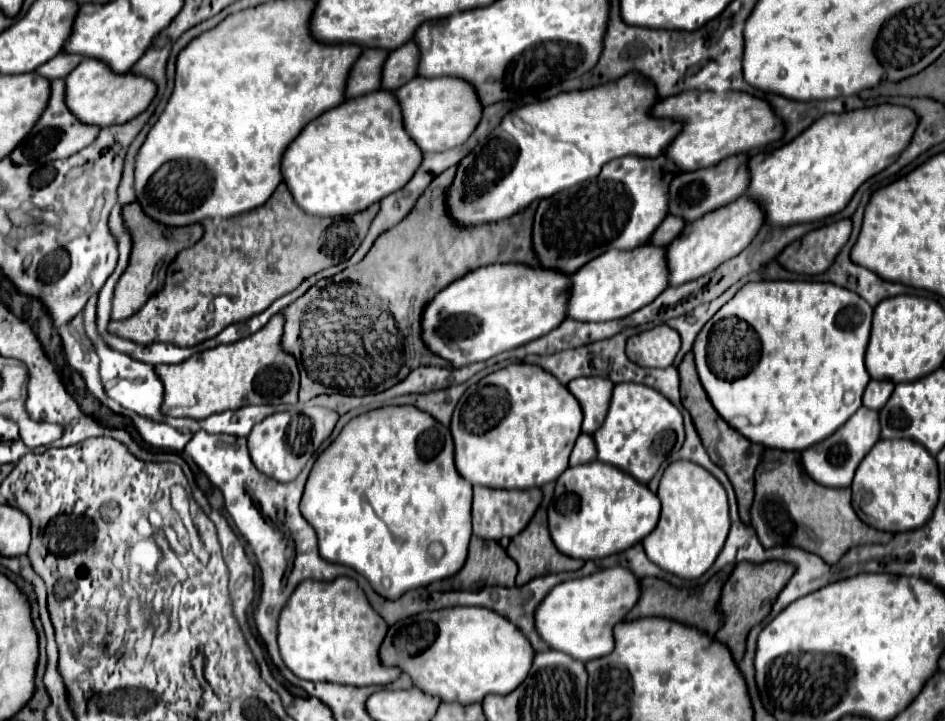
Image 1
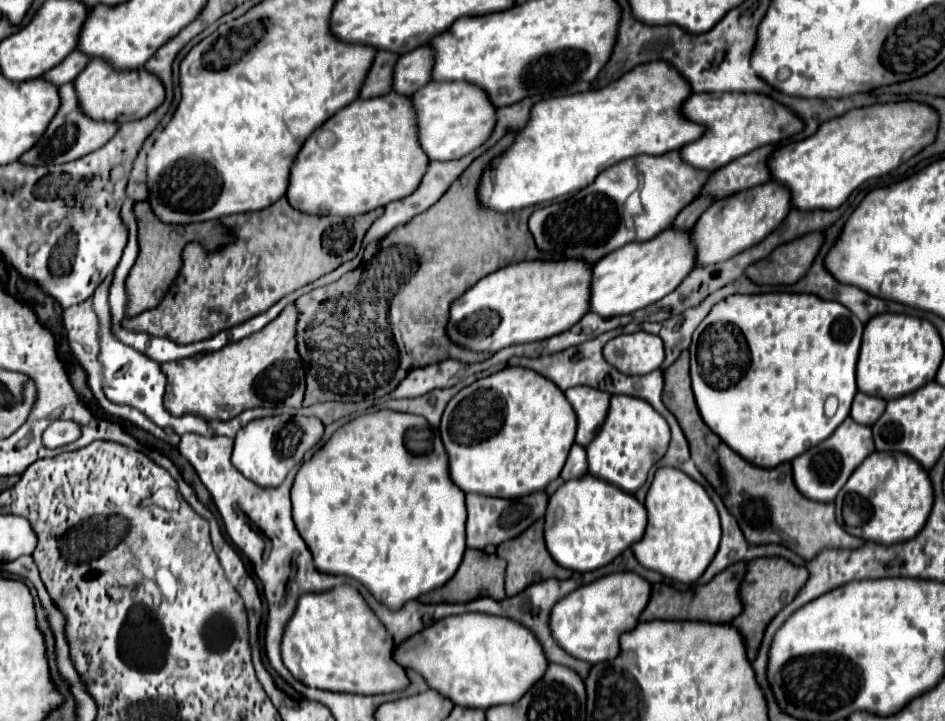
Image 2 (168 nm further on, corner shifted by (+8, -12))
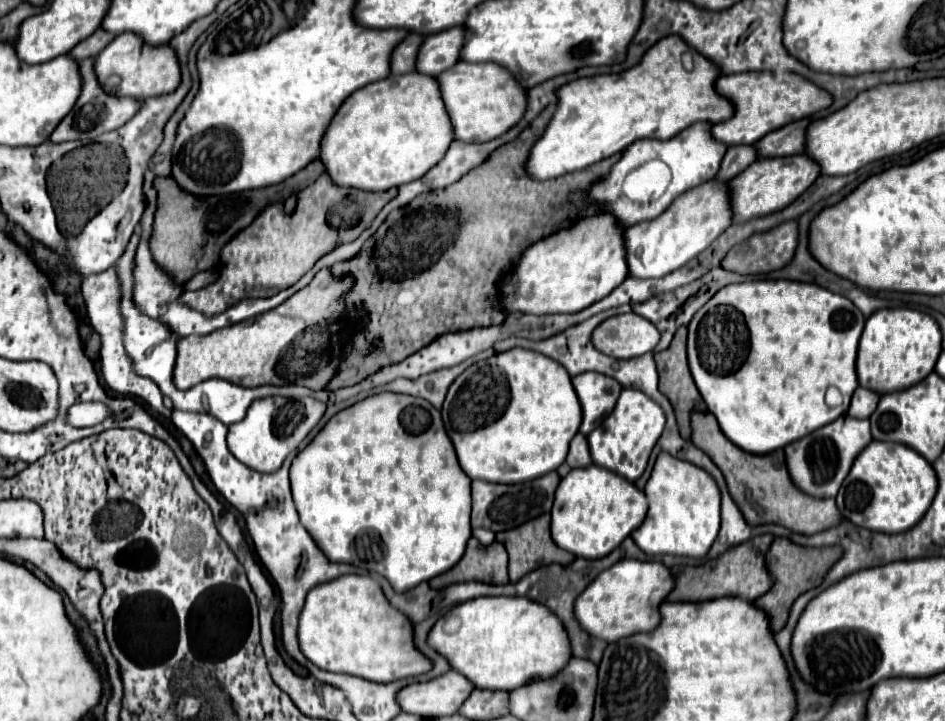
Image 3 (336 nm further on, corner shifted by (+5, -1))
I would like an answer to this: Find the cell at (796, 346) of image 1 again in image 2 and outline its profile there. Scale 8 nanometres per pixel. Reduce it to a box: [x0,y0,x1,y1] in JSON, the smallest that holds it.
[690,293,864,467]

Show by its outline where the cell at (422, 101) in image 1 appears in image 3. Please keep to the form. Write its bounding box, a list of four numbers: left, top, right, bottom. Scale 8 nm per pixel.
[437,62,527,142]

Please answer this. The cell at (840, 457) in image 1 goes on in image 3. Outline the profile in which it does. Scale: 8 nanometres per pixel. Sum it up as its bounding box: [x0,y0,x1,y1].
[785,416,871,498]

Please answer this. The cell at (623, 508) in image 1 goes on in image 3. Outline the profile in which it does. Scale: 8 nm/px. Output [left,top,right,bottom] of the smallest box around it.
[553,464,647,558]

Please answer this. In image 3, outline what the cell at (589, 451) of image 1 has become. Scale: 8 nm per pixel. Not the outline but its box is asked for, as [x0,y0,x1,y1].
[567,434,591,468]

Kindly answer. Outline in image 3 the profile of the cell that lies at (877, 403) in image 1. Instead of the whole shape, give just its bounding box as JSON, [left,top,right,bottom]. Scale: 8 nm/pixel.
[849,388,879,418]

